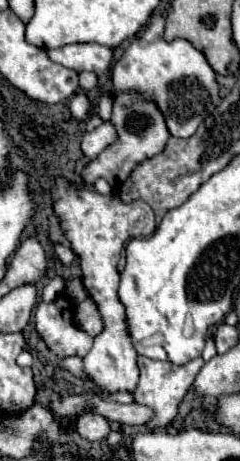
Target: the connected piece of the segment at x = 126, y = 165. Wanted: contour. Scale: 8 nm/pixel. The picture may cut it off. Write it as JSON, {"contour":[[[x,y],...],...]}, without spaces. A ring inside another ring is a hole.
{"contour":[[[122,92],[122,94],[114,96],[114,108],[112,108],[110,122],[114,124],[118,136],[102,154],[98,154],[94,160],[90,160],[84,166],[84,170],[80,172],[80,178],[84,180],[86,186],[94,184],[98,178],[108,180],[108,184],[112,188],[120,186],[122,182],[128,180],[130,172],[138,164],[142,164],[142,160],[150,160],[152,156],[162,152],[170,138],[166,120],[164,120],[162,112],[158,112],[158,106],[154,104],[154,100],[144,100],[136,92]]]}

